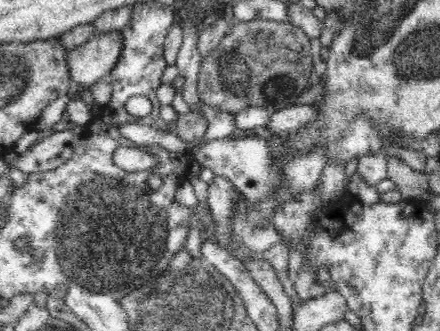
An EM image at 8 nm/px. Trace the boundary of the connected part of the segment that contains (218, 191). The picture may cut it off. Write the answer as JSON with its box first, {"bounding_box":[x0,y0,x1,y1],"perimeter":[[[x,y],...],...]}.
{"bounding_box":[206,175,235,248],"perimeter":[[[216,175],[209,185],[206,204],[214,223],[214,235],[223,248],[232,243],[230,214],[233,213],[232,196],[235,187],[225,177]]]}

